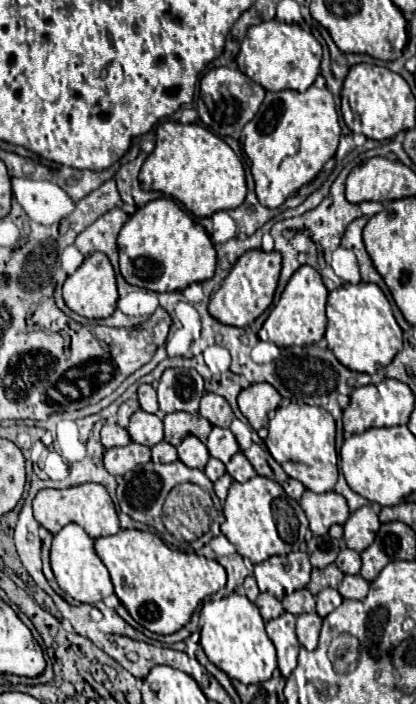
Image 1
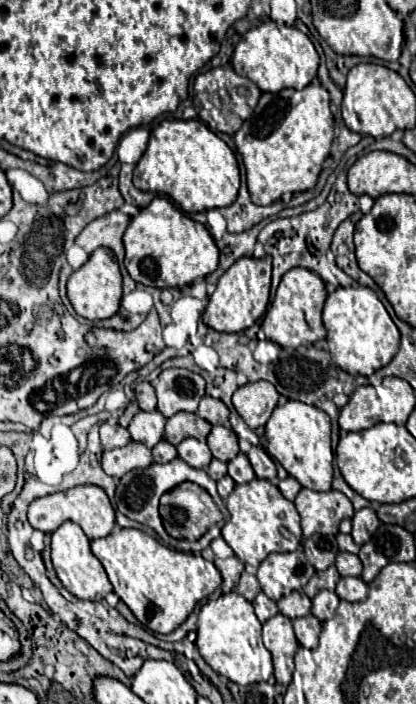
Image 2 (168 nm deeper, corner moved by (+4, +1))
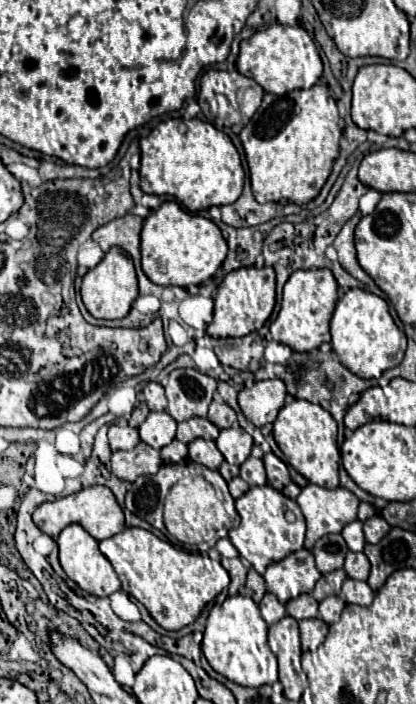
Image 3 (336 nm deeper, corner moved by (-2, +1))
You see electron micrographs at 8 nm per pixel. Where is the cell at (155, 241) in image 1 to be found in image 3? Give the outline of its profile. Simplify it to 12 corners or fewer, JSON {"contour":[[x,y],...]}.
{"contour":[[164,201],[144,219],[142,269],[200,285],[228,251],[210,219]]}

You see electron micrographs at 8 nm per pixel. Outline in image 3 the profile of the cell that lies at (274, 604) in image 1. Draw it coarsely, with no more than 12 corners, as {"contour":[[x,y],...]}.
{"contour":[[272,593],[260,601],[268,625],[286,615],[286,607]]}

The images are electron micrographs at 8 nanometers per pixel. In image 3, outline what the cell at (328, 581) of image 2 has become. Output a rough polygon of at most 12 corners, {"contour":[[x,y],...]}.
{"contour":[[344,569],[322,575],[312,591],[316,601],[340,595]]}

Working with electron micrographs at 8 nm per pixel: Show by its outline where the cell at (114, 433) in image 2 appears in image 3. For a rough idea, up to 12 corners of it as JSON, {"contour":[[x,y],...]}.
{"contour":[[126,423],[108,429],[112,451],[134,449],[138,429]]}

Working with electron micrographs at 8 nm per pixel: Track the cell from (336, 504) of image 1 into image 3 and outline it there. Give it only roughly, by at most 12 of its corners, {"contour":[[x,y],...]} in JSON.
{"contour":[[306,485],[306,549],[356,521],[358,497],[344,487]]}

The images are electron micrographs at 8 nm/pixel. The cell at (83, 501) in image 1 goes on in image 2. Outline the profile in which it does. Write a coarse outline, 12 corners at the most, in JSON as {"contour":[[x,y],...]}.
{"contour":[[98,485],[38,497],[34,529],[54,533],[64,521],[88,539],[106,537],[116,512]]}

